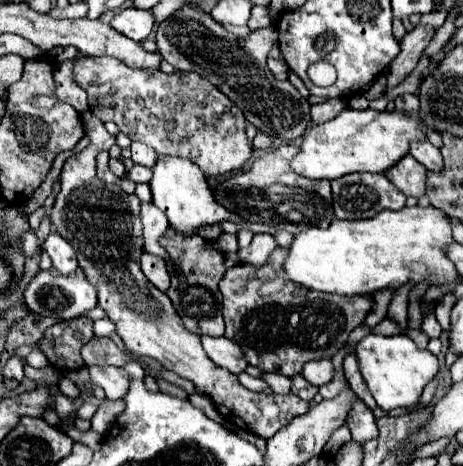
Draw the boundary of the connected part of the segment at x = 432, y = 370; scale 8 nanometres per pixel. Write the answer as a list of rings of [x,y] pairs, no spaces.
[[[369,334],[357,344],[355,356],[359,360],[359,368],[369,392],[377,400],[379,408],[383,408],[385,412],[399,406],[415,406],[425,384],[431,382],[439,372],[437,356],[433,356],[429,350],[419,350],[407,334],[389,338]]]

